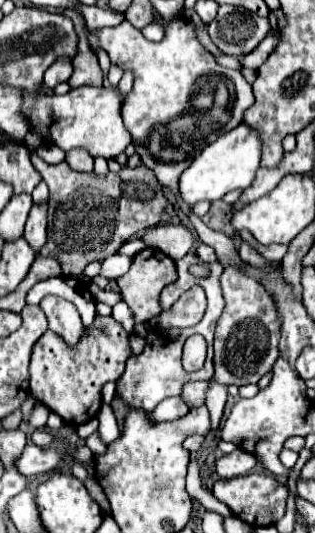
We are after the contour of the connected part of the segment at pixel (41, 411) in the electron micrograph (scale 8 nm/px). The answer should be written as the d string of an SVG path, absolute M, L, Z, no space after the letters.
M37 402L37 404L35 404L35 408L31 410L29 418L27 418L27 424L29 424L31 428L41 428L41 426L45 426L47 416L49 416L49 408L47 408L45 404Z

